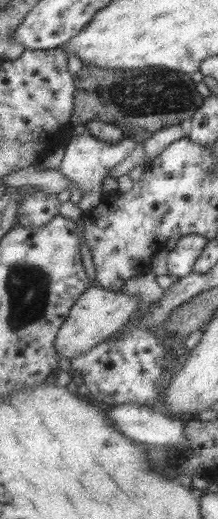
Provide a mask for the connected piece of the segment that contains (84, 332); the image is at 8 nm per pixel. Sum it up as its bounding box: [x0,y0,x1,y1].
[53,283,138,360]

